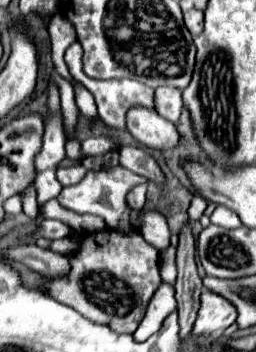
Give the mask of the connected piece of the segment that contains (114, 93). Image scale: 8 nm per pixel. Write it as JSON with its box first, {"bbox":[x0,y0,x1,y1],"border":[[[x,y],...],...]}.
{"bbox":[64,41,154,130],"border":[[[78,41],[68,46],[64,54],[64,60],[68,64],[68,70],[70,74],[74,76],[76,82],[80,82],[86,90],[92,92],[94,100],[96,100],[96,106],[98,106],[98,114],[100,114],[100,120],[108,126],[108,128],[114,128],[114,130],[126,130],[126,114],[130,108],[134,106],[144,106],[144,108],[154,108],[154,90],[136,82],[136,80],[128,80],[128,78],[122,78],[122,80],[112,80],[112,82],[98,82],[98,80],[92,80],[88,78],[84,72],[82,72],[82,48]]]}

